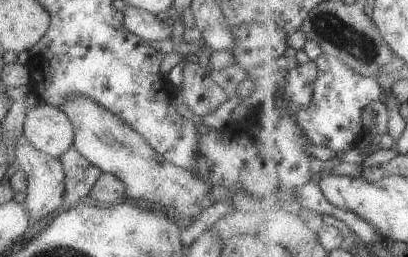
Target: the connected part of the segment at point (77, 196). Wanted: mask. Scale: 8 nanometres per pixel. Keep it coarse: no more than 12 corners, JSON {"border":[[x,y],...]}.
{"border":[[74,146],[59,157],[64,174],[63,208],[87,195],[101,171]]}

